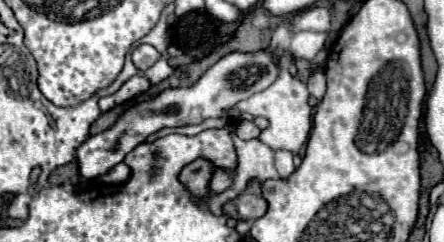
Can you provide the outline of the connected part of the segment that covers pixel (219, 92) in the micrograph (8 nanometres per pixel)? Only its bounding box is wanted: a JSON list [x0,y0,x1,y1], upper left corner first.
[76,48,280,178]

